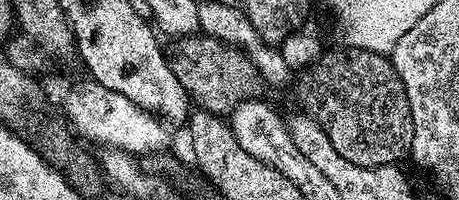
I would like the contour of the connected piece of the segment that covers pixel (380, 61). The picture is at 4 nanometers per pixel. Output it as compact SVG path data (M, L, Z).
M357 47L343 50L325 50L313 67L299 72L294 83L296 99L300 102L299 110L309 115L326 133L326 137L330 137L334 149L338 149L346 161L354 161L354 165L390 167L399 164L399 159L407 160L414 141L414 117L410 113L406 85L402 85L402 77L398 77L391 58Z

